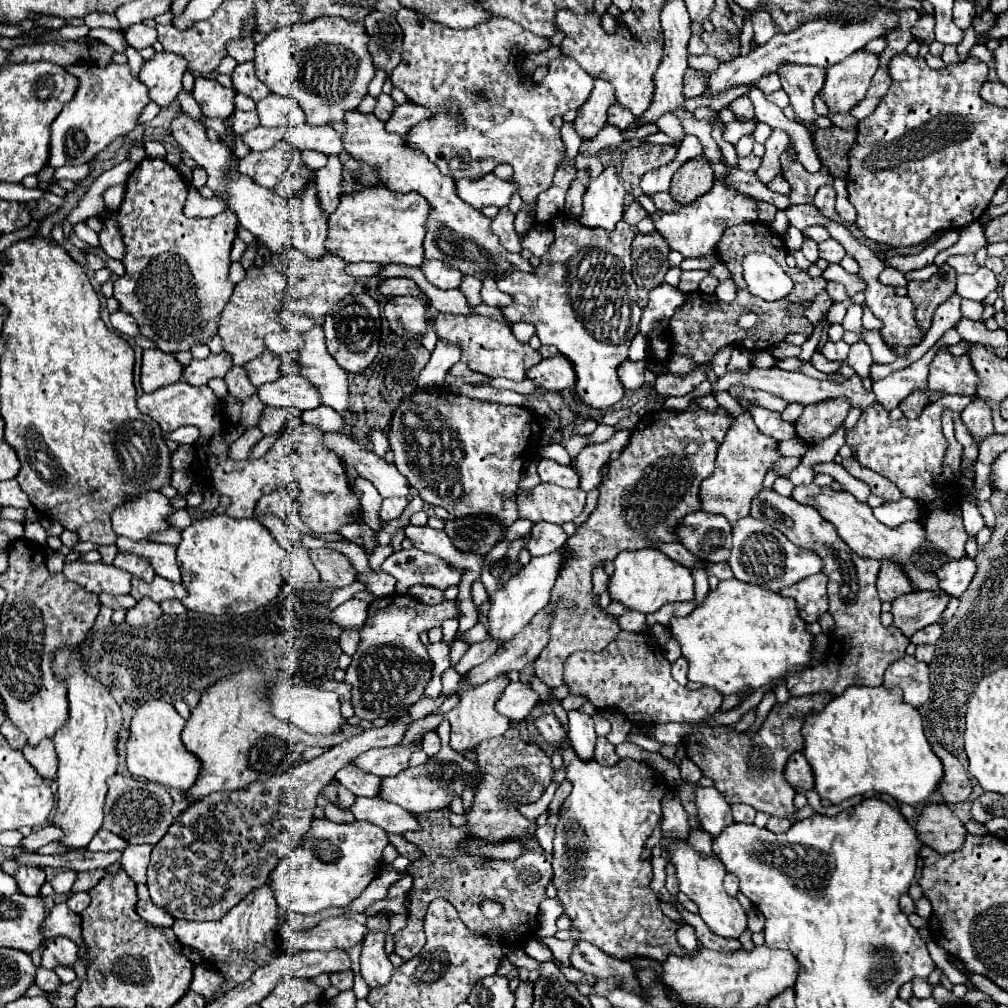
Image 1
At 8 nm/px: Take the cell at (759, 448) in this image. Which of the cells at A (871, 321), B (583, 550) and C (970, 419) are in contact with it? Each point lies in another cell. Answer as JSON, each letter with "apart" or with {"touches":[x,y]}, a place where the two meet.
{"A":"apart","B":{"touches":[716,452]},"C":"apart"}

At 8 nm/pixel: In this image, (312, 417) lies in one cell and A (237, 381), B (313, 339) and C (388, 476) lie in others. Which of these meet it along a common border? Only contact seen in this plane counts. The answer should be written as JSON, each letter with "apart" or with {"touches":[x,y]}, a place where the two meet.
{"A":"apart","B":{"touches":[335,410]},"C":{"touches":[332,432]}}

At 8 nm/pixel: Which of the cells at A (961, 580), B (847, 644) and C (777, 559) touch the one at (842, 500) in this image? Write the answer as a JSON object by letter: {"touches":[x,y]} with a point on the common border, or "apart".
{"A":{"touches":[937,582]},"B":{"touches":[835,529]},"C":"apart"}

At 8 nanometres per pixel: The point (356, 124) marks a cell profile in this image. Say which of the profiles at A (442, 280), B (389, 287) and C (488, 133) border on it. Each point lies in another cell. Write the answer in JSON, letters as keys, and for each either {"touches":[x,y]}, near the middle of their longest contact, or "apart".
{"A":{"touches":[447,265]},"B":"apart","C":{"touches":[427,158]}}

